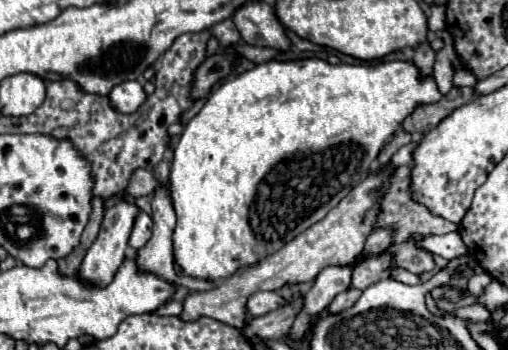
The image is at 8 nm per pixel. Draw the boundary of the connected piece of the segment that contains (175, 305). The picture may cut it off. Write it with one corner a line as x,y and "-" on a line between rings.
176,300
169,301
166,305
157,309
154,314
158,316
178,316
183,310
183,304

